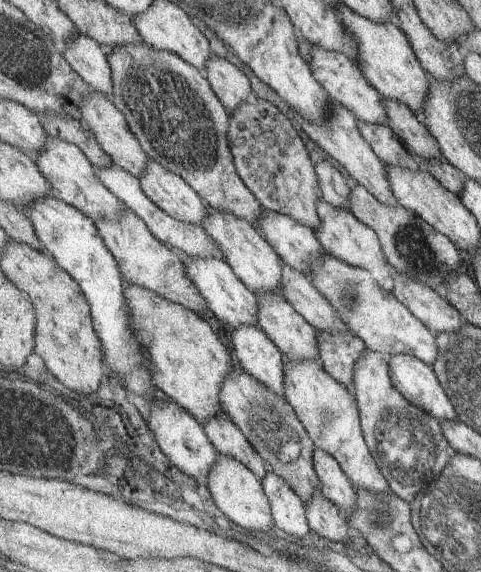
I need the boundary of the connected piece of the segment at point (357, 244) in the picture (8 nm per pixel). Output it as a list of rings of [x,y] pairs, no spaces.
[[[322,199],[318,202],[321,224],[315,230],[323,250],[330,256],[336,256],[348,264],[359,265],[374,273],[388,289],[394,289],[394,281],[389,274],[390,263],[385,256],[378,234],[366,222],[354,215],[353,210],[344,206],[335,206]]]

